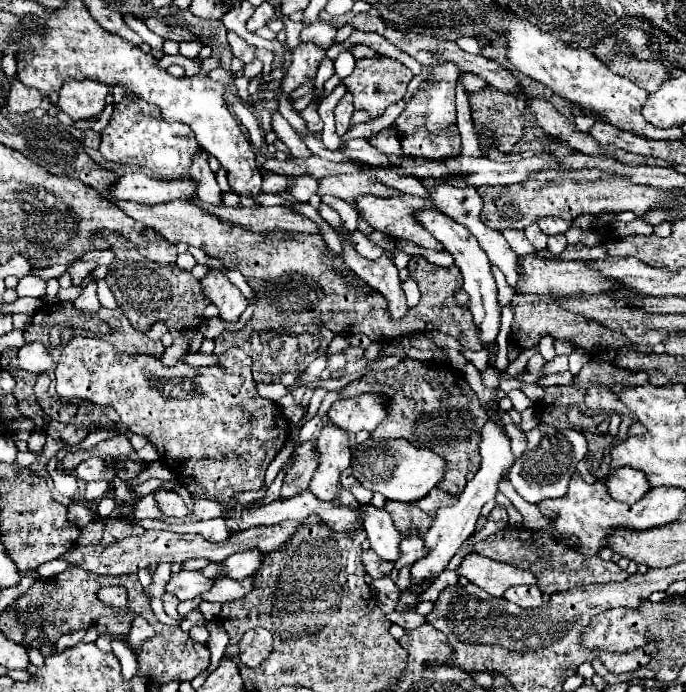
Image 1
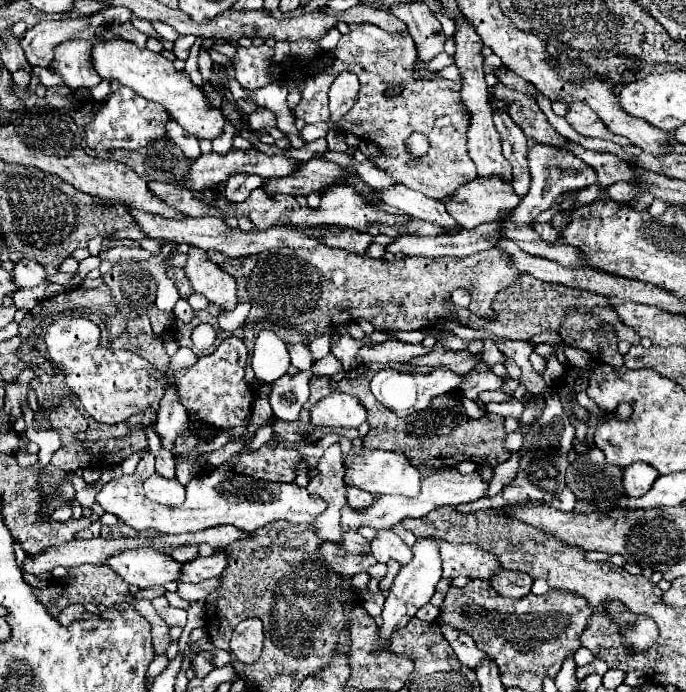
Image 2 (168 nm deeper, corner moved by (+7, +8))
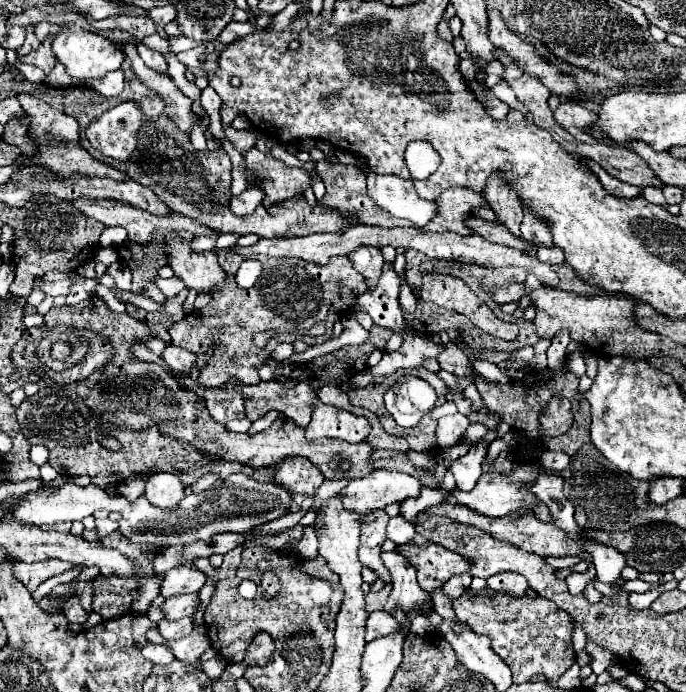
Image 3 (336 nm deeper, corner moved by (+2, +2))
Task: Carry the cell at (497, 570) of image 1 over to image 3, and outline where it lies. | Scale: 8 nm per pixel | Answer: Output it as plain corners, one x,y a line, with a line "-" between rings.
416,535
412,543
396,547
400,553
404,553
410,563
418,571
418,583
424,591
432,593
434,589
440,589
450,577
462,575
470,571
472,561
466,559
466,555
456,555
454,551
448,551
422,535

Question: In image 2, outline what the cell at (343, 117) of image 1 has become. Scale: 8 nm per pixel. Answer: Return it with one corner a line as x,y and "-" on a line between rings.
339,73
332,83
329,97
329,111
331,111
331,130
338,131
337,119
343,117
357,101
357,93
359,93
359,81
355,77
355,73

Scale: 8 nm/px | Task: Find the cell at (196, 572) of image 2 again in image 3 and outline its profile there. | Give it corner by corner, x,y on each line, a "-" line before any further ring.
176,567
164,575
162,595
178,595
178,593
198,593
206,585
206,575
196,567

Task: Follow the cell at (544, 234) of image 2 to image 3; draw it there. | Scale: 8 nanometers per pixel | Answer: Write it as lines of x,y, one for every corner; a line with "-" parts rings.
552,245
552,247
538,247
536,257
542,263
548,263
548,265
562,265
564,263
564,253
560,249
556,249
556,245

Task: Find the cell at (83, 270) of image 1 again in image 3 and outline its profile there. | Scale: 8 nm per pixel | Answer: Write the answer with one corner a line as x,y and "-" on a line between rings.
107,227
99,238
99,246
103,248
118,248
127,237
128,235
124,228

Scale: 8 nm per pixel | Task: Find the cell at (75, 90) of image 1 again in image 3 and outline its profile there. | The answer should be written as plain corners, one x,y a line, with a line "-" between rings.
64,25
62,31
58,35
54,35
52,41
52,51
56,55
56,59
66,67
68,75
74,81
88,81
88,79
100,79
104,77
108,71
114,71
122,65
124,55
122,51
106,37
90,33
86,29
80,29
76,25

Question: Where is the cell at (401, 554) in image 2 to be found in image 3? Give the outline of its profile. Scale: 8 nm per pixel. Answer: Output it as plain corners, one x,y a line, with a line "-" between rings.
398,551
382,553
382,561
392,577
392,587
394,587
384,611
390,613
394,607
408,611
414,605
422,605
428,593
418,587
416,569
412,567
412,563
408,563
408,559
404,559
404,555
400,555

